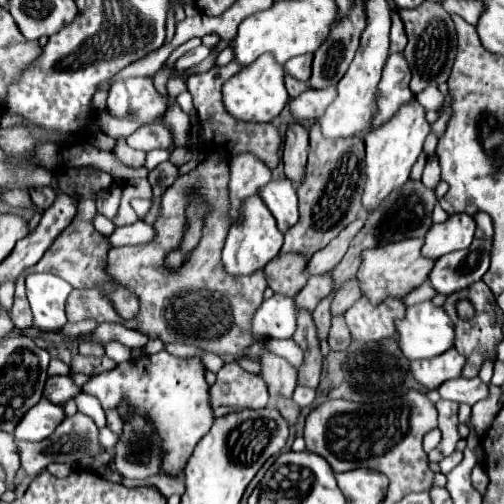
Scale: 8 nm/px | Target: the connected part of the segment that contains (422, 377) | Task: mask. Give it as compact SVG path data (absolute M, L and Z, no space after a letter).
M452 347L438 357L418 359L418 361L410 363L410 373L422 387L436 389L444 381L456 379L460 375L464 363L466 363L466 359Z

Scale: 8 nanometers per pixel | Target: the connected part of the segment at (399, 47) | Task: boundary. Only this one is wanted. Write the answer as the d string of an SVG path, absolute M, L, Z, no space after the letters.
M394 7L392 11L392 29L390 29L390 53L396 51L404 51L406 47L406 33L404 33L404 23L398 15L398 7Z

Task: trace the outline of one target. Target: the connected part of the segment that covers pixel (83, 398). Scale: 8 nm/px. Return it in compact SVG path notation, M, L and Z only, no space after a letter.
M80 393L76 397L76 405L78 405L78 411L86 413L88 417L92 417L98 427L106 427L106 415L104 415L104 409L100 407L100 403L98 403L96 397Z

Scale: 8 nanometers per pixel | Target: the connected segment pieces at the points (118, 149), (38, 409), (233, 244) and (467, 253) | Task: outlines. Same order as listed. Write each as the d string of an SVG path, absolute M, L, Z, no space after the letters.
M118 139L118 145L114 147L112 153L114 153L114 155L118 157L118 161L122 161L126 167L132 167L132 169L144 167L146 153L144 153L144 151L136 151L136 149L130 149L124 139Z
M42 399L22 417L14 435L18 441L42 441L54 433L54 429L62 423L64 417L66 415L60 405Z
M254 193L252 197L246 197L240 209L242 209L240 217L230 227L226 245L222 251L222 261L230 275L246 275L246 273L254 273L260 267L266 267L266 263L270 263L280 253L282 243L284 243L284 235L278 231L270 209L266 207L266 203L262 201L258 193Z
M474 239L470 249L454 251L440 257L430 273L430 283L438 293L450 295L482 279L490 265L492 239Z

